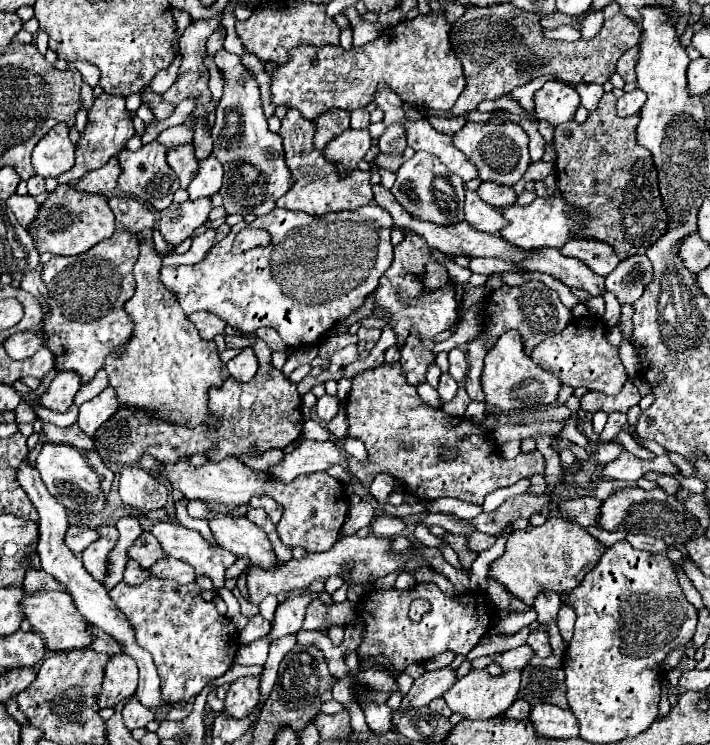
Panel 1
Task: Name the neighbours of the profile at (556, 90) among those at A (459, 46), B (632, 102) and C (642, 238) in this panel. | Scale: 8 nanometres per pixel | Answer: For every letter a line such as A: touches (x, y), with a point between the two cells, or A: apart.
A: touches (565, 82)
B: apart
C: touches (564, 121)

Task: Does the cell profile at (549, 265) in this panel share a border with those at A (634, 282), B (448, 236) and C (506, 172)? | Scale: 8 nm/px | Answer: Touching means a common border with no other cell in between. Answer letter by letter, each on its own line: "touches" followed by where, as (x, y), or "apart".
A: touches (603, 284)
B: touches (523, 258)
C: apart

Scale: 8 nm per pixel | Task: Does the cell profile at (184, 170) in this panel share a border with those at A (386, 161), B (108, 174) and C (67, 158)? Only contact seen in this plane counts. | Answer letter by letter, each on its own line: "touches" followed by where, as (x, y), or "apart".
A: apart
B: apart
C: apart

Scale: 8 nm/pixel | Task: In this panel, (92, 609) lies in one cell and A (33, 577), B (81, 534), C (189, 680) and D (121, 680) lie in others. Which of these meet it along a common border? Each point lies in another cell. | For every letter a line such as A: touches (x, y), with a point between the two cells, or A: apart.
A: touches (53, 577)
B: touches (66, 543)
C: touches (139, 644)
D: touches (137, 667)

